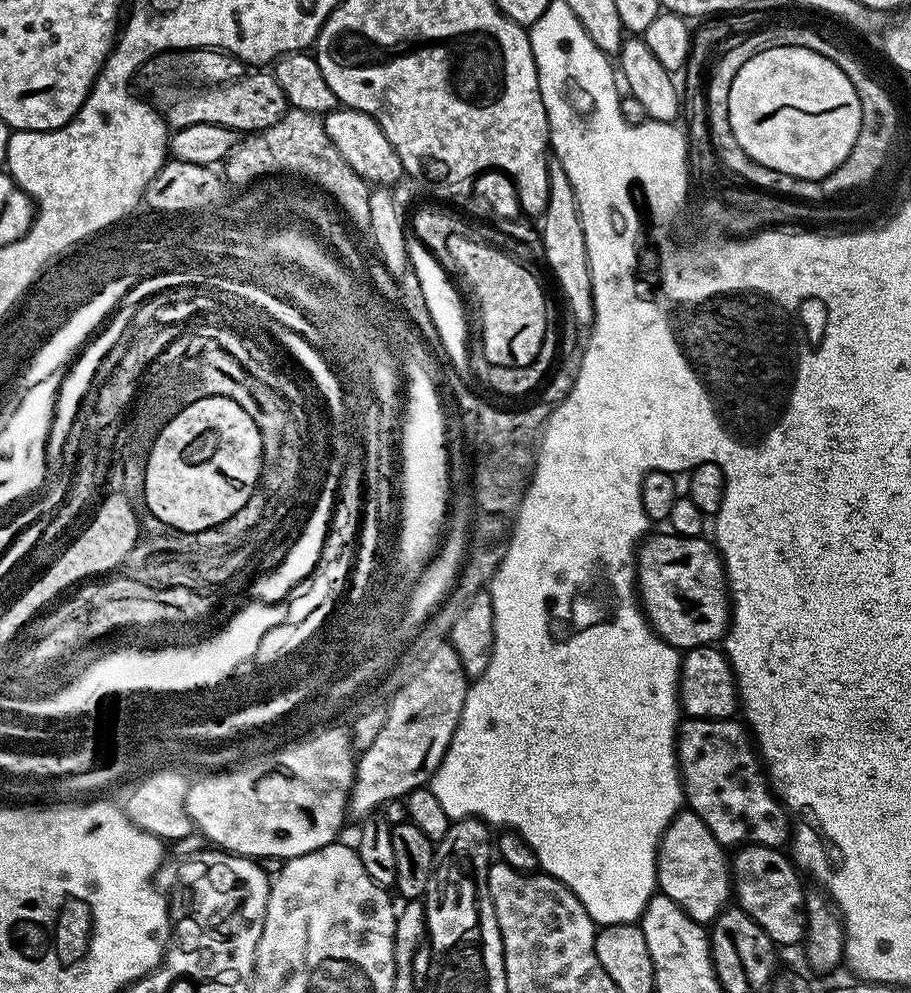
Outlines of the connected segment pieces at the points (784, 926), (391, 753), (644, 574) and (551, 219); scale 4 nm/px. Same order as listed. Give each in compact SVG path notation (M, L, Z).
M746 844L735 849L730 860L730 875L735 903L762 930L766 930L773 944L799 945L804 939L804 898L806 887L800 881L797 865L779 848L763 848Z
M451 643L441 644L427 656L413 680L391 697L392 705L387 705L388 717L378 738L359 753L356 781L350 793L351 815L357 818L373 815L391 800L407 797L409 792L431 781L454 738L469 683Z
M649 535L638 548L638 603L653 631L679 650L715 645L730 623L730 593L724 559L711 539L704 536Z
M552 158L548 161L548 173L550 174L550 198L544 208L542 223L544 229L540 236L544 239L544 260L572 311L572 316L578 323L584 326L591 325L596 311L594 310L594 298L592 297L592 279L590 278L590 266L586 254L586 234L582 230L580 211L578 210L578 198L574 194L574 186L570 186L570 178L566 178L566 170L562 170L562 162Z

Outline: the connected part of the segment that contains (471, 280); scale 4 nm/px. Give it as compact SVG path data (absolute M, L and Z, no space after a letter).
M460 236L454 238L455 271L464 275L466 283L472 287L472 296L480 307L480 340L482 350L490 362L498 366L530 366L534 358L538 358L538 350L542 350L544 337L549 335L548 328L548 304L544 301L544 292L536 281L537 273L533 270L516 268L512 260L504 260L502 250L492 252L492 248L480 248L480 244L468 244L468 240L460 240Z

